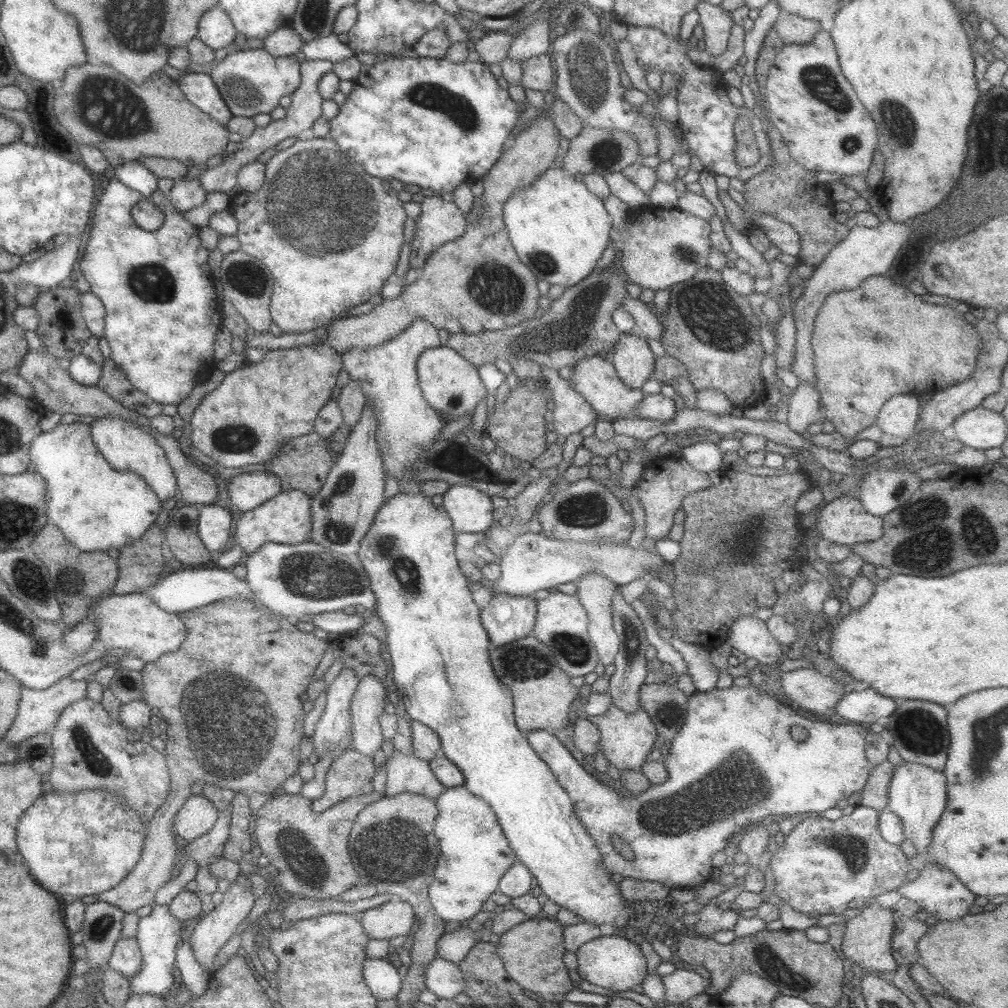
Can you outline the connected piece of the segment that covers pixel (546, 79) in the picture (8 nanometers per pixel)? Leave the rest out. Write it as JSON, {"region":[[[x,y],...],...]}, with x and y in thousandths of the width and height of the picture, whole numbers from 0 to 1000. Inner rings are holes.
{"region":[[[544,53],[528,56],[517,62],[519,77],[517,85],[521,88],[545,91],[550,85],[550,69],[548,58]]]}

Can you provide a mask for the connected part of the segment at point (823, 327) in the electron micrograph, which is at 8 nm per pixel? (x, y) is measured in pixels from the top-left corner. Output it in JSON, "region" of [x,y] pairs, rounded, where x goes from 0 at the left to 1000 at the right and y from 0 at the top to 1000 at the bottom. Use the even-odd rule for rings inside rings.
{"region":[[[878,272],[862,274],[848,286],[822,293],[812,306],[806,329],[811,383],[818,416],[841,437],[865,423],[876,401],[889,391],[914,392],[938,386],[962,375],[974,346],[968,323],[959,320],[956,312],[941,304],[921,301],[901,284],[889,282]]]}

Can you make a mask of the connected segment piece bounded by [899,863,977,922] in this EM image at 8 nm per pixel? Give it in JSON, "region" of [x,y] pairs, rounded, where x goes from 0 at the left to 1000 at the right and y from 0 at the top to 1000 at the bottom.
{"region":[[[919,856],[912,864],[912,869],[905,875],[897,877],[892,884],[895,890],[907,893],[915,901],[916,909],[923,908],[929,913],[952,913],[958,909],[966,898],[967,888],[942,862],[935,860],[933,856]]]}

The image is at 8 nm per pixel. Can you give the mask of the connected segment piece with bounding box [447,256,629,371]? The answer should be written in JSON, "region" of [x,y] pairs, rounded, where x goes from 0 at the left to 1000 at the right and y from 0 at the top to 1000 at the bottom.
{"region":[[[611,254],[599,267],[589,269],[573,282],[562,286],[556,295],[548,298],[544,308],[536,310],[534,315],[498,327],[474,331],[446,330],[443,342],[472,364],[490,361],[493,356],[506,360],[510,353],[552,368],[561,363],[569,364],[577,357],[601,348],[601,345],[607,346],[614,336],[617,329],[607,319],[607,312],[623,294],[619,283],[623,277],[616,258]]]}

